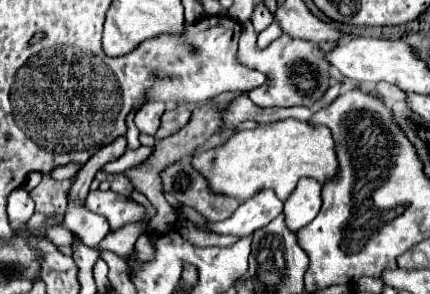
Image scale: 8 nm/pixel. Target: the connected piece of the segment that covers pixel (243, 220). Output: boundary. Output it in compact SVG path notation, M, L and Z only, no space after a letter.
M261 190L253 198L241 202L241 206L225 222L207 222L205 232L249 236L269 224L281 212L283 202L273 194L273 190Z

